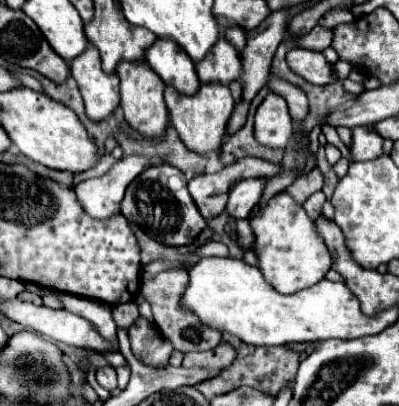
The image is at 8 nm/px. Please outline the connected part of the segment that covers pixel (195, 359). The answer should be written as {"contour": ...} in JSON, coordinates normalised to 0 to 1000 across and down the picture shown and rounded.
{"contour":[[[551,845],[541,860],[506,865],[506,869],[461,869],[461,904],[536,904],[561,909],[571,904],[591,879],[591,865],[571,845]]]}

